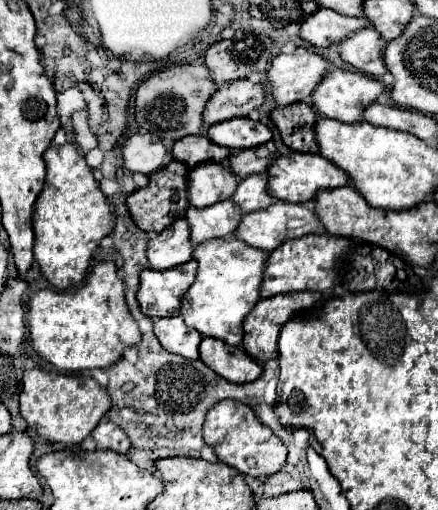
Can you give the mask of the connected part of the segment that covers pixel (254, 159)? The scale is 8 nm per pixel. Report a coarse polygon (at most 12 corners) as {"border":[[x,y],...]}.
{"border":[[272,141],[264,143],[270,155],[260,159],[254,149],[234,151],[228,161],[234,175],[264,173],[276,157]]}

